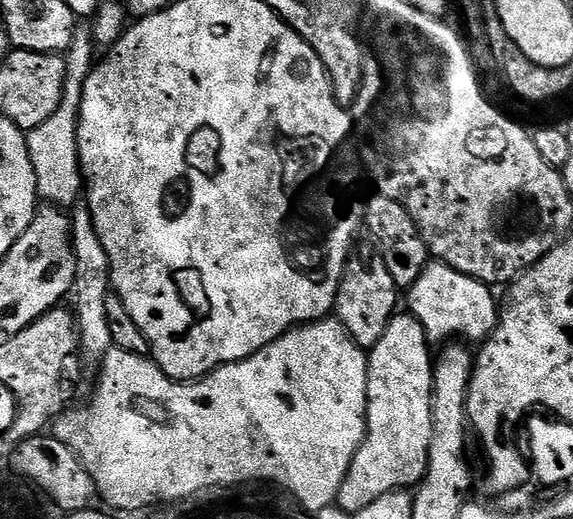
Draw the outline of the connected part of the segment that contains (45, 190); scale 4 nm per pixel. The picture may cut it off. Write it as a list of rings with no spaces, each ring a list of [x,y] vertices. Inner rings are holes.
[[[77,24],[74,28],[74,40],[70,40],[70,48],[63,55],[63,60],[66,63],[66,80],[62,100],[58,108],[54,108],[54,116],[50,116],[46,124],[38,124],[38,128],[27,131],[27,136],[39,197],[51,205],[72,208],[77,205],[76,197],[79,194],[81,197],[82,194],[80,153],[78,152],[78,124],[80,123],[82,92],[92,67],[98,61],[98,47],[96,37],[92,35],[91,25]]]

